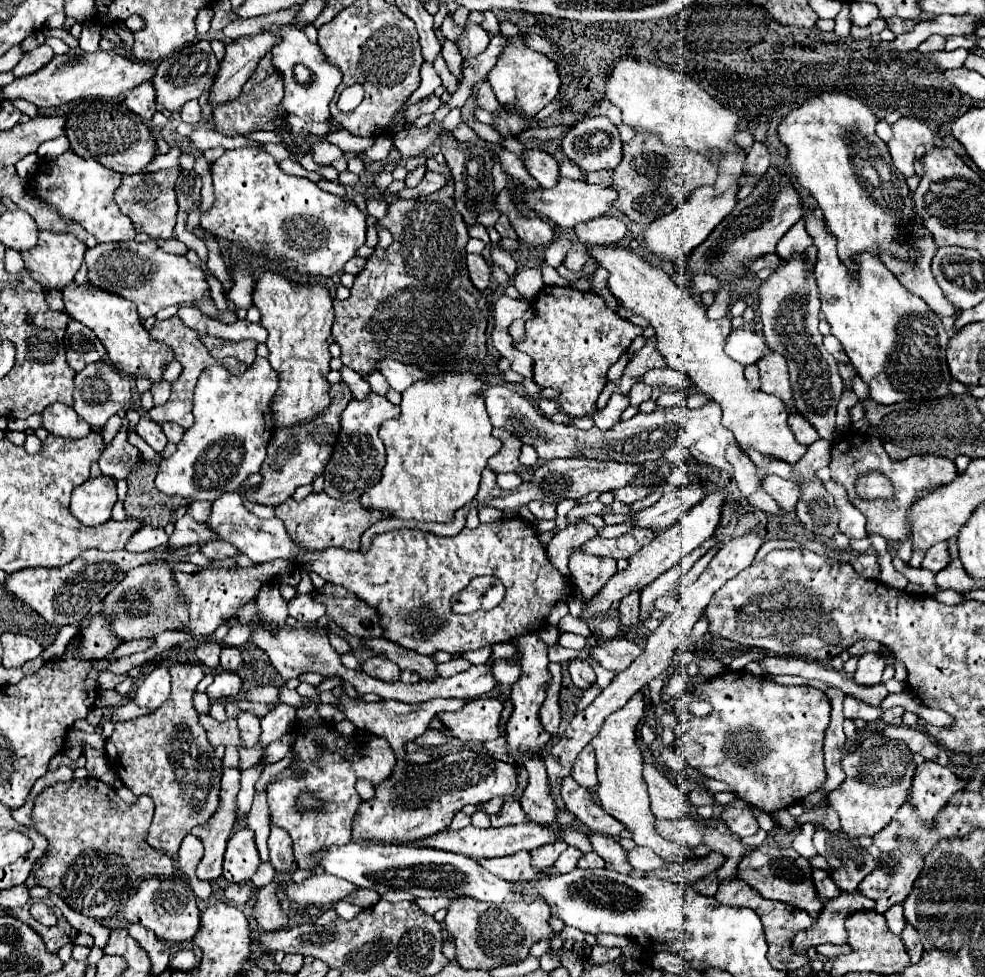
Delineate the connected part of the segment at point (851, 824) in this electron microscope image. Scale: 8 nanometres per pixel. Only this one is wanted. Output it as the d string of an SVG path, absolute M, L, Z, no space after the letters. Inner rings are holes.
M876 733L864 739L852 753L844 755L842 767L846 771L846 781L828 795L828 805L840 815L842 831L850 839L862 835L872 837L886 827L896 811L906 803L906 793L912 787L916 771L914 755L904 741L888 739L882 733Z

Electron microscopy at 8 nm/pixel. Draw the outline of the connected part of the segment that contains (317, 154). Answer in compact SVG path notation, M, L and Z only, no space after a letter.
M318 139L318 141L312 145L312 155L314 155L314 161L316 161L316 163L328 165L328 163L340 159L344 153L342 153L340 147L332 145L330 141L326 141L326 139Z

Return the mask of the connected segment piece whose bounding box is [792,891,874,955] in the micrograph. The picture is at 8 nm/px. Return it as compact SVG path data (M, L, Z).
M842 891L838 897L824 903L812 927L802 929L794 937L794 943L792 943L794 953L804 955L808 953L808 947L818 947L822 943L832 943L832 945L846 943L846 937L848 937L844 929L846 917L850 917L850 913L858 909L872 909L872 907L874 907L874 901L870 901L862 893Z

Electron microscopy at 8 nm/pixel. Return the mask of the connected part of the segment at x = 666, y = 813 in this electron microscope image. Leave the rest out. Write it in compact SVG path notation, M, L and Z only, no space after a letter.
M646 761L642 775L648 785L652 813L662 819L678 819L684 811L684 797L678 793L678 789L654 765Z

